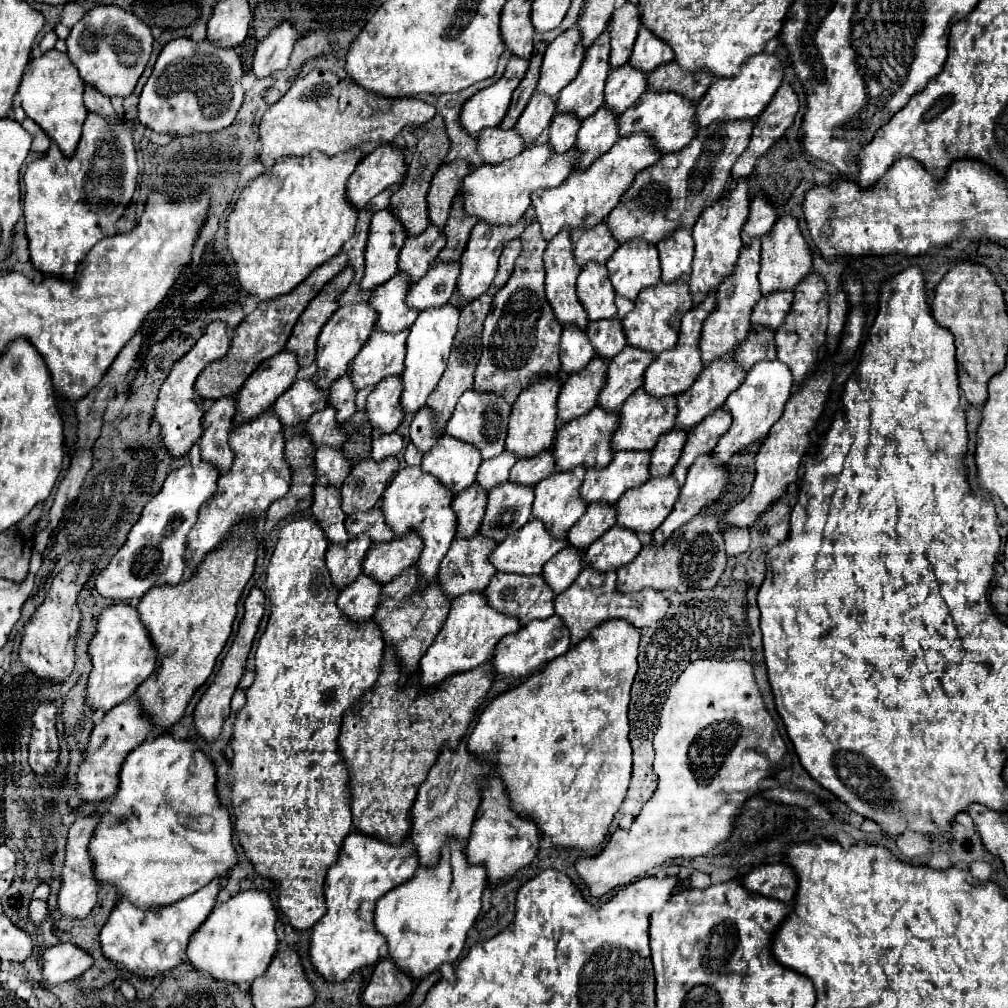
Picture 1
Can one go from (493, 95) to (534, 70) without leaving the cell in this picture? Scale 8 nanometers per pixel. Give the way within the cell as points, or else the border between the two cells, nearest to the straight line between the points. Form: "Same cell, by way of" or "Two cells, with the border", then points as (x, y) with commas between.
Two cells, with the border (500, 127), (502, 120), (508, 113), (514, 90), (520, 85), (528, 71), (529, 60)

